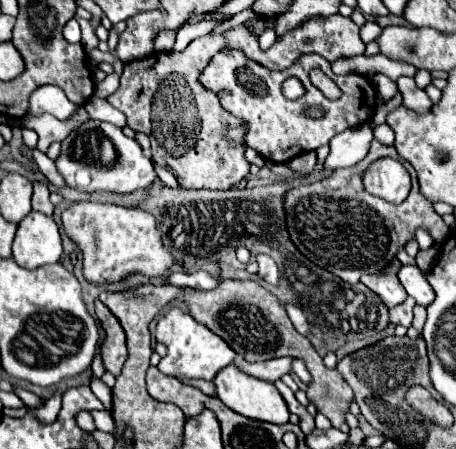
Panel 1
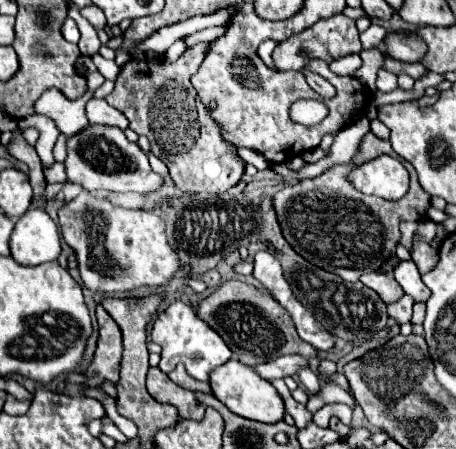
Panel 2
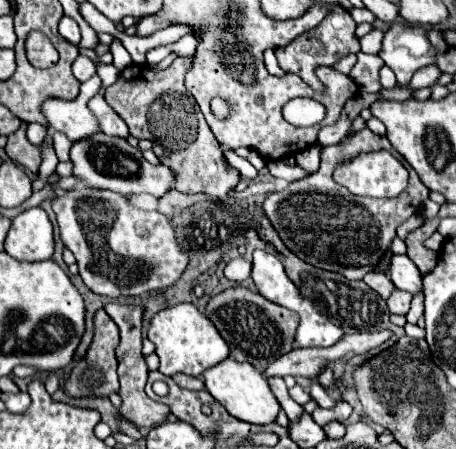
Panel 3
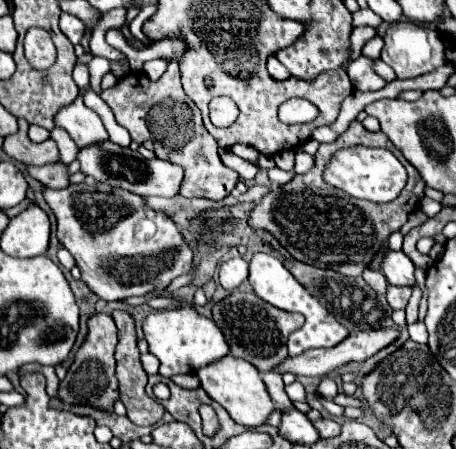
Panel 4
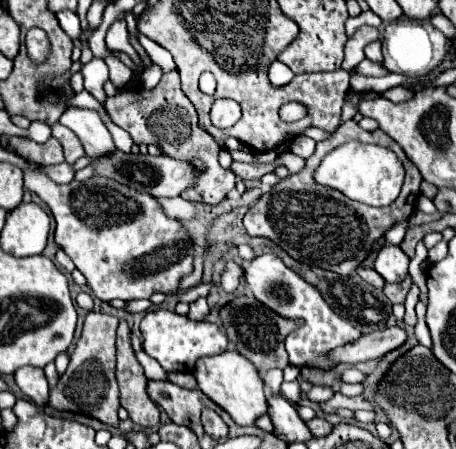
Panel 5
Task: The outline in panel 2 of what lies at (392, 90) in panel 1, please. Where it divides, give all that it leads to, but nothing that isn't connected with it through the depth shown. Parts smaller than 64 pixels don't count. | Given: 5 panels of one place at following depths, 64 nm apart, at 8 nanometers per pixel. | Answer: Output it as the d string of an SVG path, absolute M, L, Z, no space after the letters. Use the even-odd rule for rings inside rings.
M380 69L376 79L377 90L382 92L392 92L398 84L396 84L396 74L390 70Z

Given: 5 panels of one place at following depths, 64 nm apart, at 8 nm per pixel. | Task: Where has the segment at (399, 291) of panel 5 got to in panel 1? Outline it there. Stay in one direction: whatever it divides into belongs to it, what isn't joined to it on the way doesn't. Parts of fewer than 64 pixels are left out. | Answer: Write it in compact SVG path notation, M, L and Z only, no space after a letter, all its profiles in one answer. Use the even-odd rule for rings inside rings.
M406 298L402 304L398 304L396 308L390 308L390 322L392 324L402 324L406 328L410 328L412 324L412 308L414 308L414 300Z

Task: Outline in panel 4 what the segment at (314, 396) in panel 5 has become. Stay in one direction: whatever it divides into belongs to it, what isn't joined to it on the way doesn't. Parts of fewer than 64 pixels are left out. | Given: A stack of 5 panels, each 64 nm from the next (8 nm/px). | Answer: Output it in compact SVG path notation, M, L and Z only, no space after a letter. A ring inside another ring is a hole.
M322 378L322 382L320 382L316 392L322 398L334 398L338 394L338 388L336 388L336 382L332 378Z

